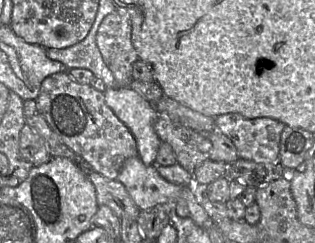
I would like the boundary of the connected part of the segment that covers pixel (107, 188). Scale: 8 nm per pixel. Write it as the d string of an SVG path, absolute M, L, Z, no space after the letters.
M87 171L94 184L99 205L108 206L119 219L137 220L140 208L133 201L124 185L117 179L108 179L96 171Z

